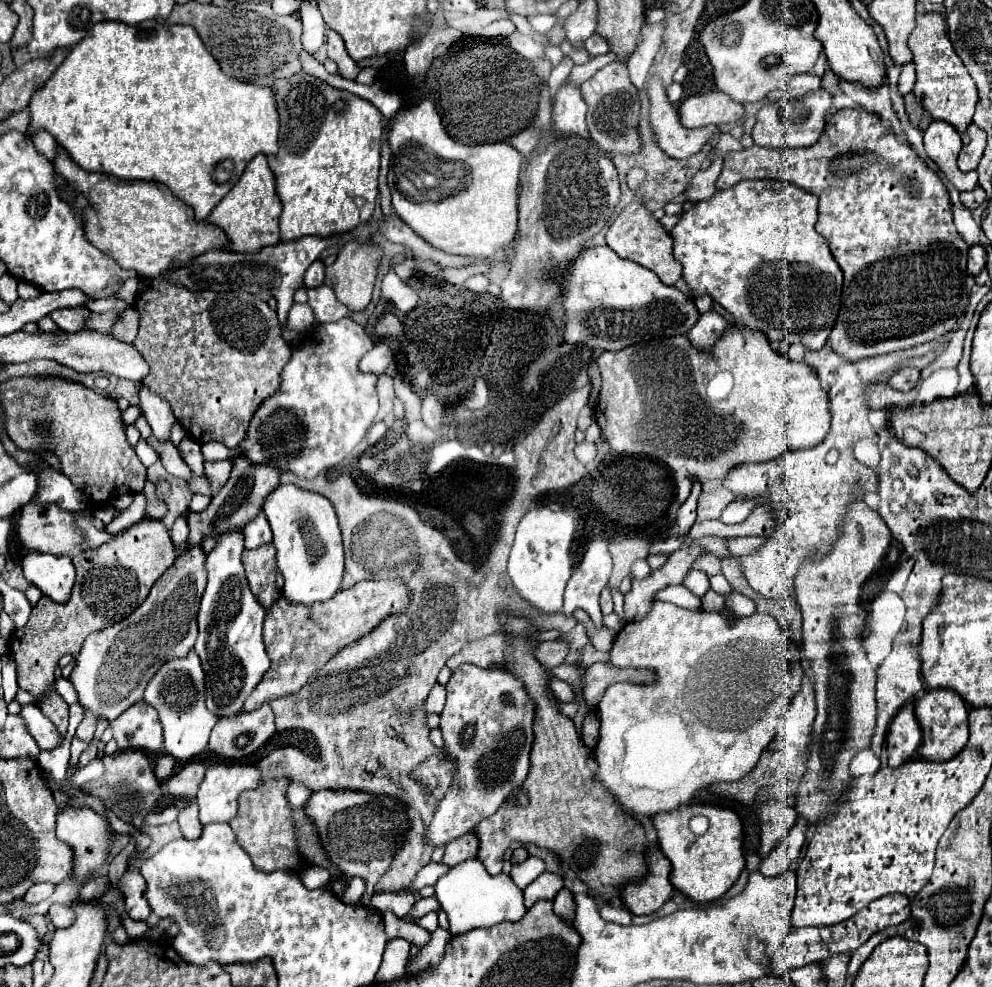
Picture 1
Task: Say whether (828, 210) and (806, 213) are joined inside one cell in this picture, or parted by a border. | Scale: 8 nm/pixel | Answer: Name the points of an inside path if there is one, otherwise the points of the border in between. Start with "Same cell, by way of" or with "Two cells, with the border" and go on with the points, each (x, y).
Two cells, with the border (784, 181), (793, 183), (793, 185), (809, 191), (809, 193), (814, 193), (819, 198), (816, 230), (825, 237), (831, 250)

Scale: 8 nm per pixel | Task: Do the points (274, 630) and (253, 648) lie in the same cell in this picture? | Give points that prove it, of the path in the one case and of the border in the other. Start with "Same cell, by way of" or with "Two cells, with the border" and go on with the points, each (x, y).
Two cells, with the border (245, 702), (270, 667), (270, 659), (264, 644), (263, 631), (264, 622), (266, 621), (266, 610)

